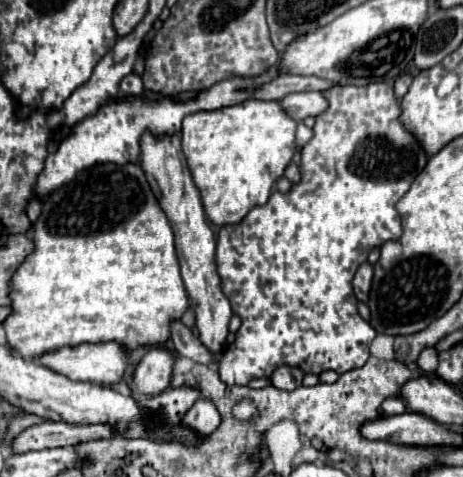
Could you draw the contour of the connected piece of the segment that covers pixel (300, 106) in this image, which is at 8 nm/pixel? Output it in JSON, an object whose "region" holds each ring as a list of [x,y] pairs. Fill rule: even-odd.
{"region":[[[290,93],[282,101],[282,107],[286,107],[286,113],[298,121],[302,121],[308,115],[320,115],[328,109],[328,99],[318,93]]]}

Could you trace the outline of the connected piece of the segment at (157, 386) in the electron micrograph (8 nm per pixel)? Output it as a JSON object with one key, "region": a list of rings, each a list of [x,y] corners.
{"region":[[[152,347],[134,369],[130,381],[132,393],[146,393],[146,395],[162,393],[170,383],[172,363],[174,359],[170,351],[166,351],[164,347]]]}

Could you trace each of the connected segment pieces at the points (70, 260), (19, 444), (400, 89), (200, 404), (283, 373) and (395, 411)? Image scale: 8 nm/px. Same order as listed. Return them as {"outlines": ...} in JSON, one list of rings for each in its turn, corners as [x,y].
{"outlines":[[[[106,163],[106,165],[94,165],[92,169],[86,169],[82,175],[78,175],[78,179],[74,179],[74,183],[54,191],[50,195],[48,201],[44,201],[42,205],[42,215],[36,223],[36,235],[34,235],[34,253],[30,253],[26,257],[26,261],[22,263],[22,267],[16,271],[12,283],[14,283],[14,291],[10,293],[12,297],[12,315],[6,319],[4,329],[8,335],[8,345],[22,355],[24,359],[32,359],[38,357],[42,353],[48,351],[56,351],[58,347],[64,345],[80,345],[80,343],[106,343],[106,341],[114,341],[118,345],[122,345],[126,351],[132,351],[140,345],[150,347],[150,345],[164,345],[170,339],[170,325],[174,321],[178,321],[186,309],[188,309],[188,295],[180,277],[180,265],[178,265],[178,257],[174,251],[174,233],[172,227],[166,219],[166,213],[160,209],[150,185],[146,183],[144,171],[138,163],[128,163],[128,165],[114,165],[114,163]]],[[[46,420],[42,425],[34,425],[22,435],[18,435],[12,443],[12,453],[26,453],[48,447],[72,447],[86,439],[98,437],[114,437],[110,425],[68,425],[64,421]]],[[[400,75],[394,83],[394,93],[398,95],[398,99],[402,99],[408,93],[408,87],[412,85],[412,75]]],[[[198,399],[182,419],[188,427],[194,427],[200,435],[210,435],[222,423],[222,415],[210,399]]],[[[278,367],[278,371],[272,375],[272,385],[284,391],[292,391],[302,385],[302,379],[304,371],[300,367]]],[[[386,399],[386,403],[382,403],[382,411],[386,415],[400,415],[406,411],[406,403],[402,399]]]]}

